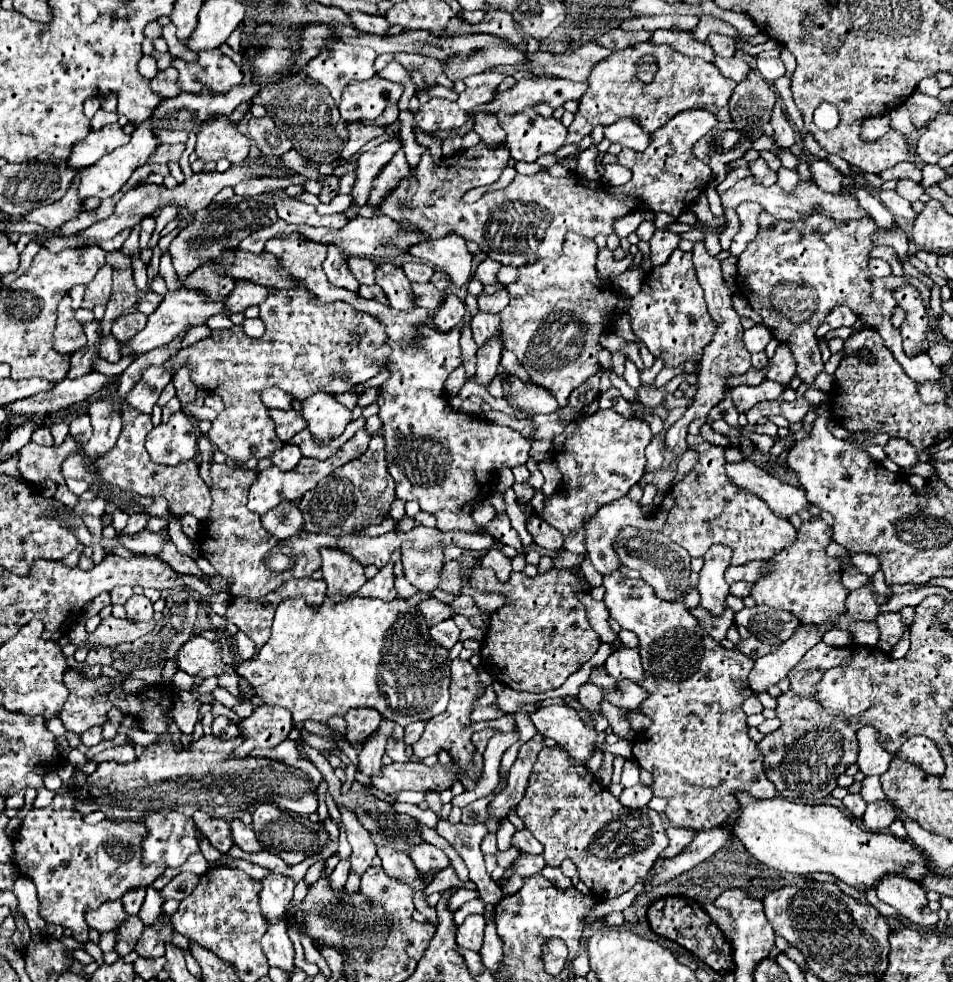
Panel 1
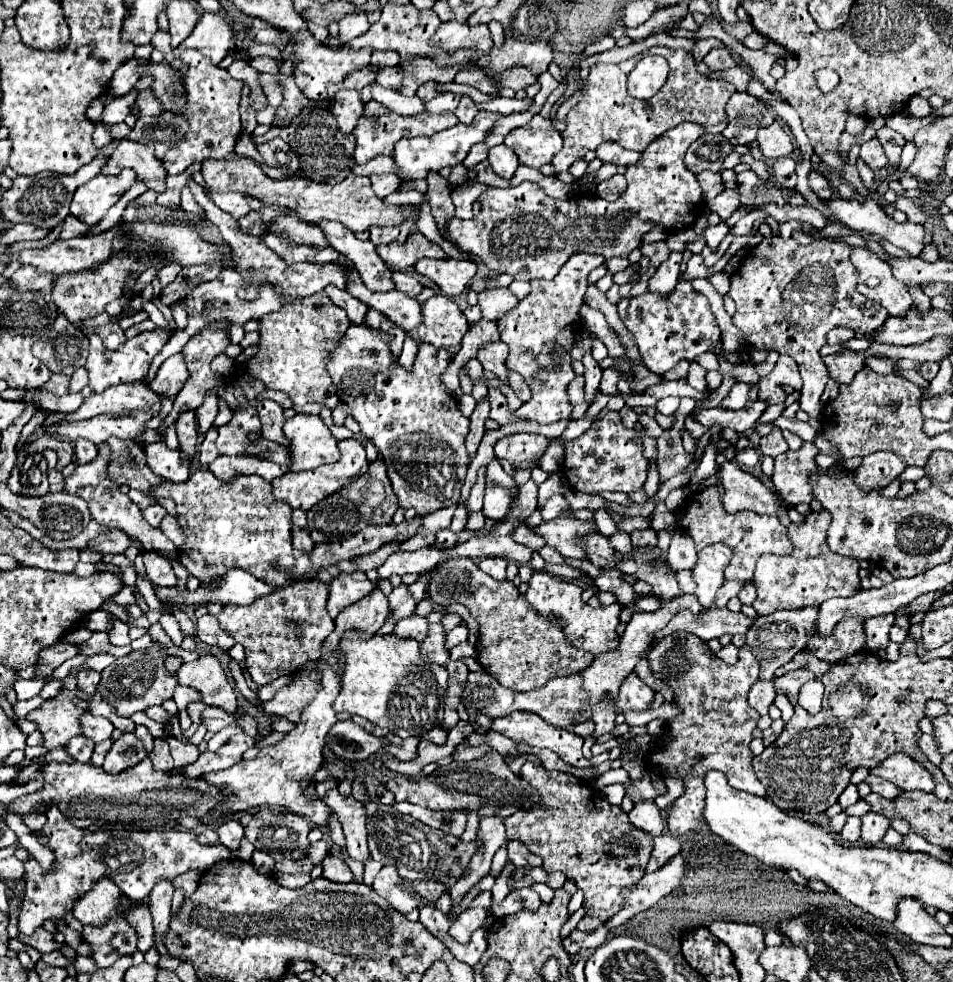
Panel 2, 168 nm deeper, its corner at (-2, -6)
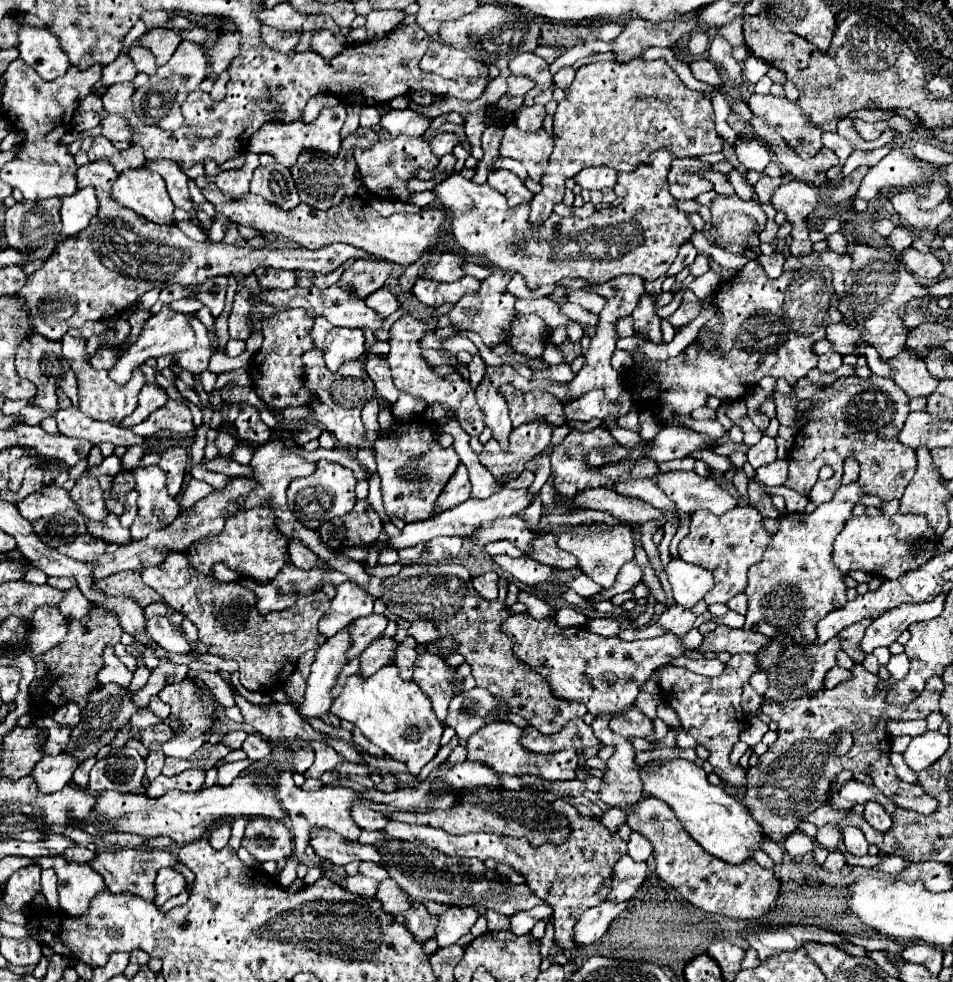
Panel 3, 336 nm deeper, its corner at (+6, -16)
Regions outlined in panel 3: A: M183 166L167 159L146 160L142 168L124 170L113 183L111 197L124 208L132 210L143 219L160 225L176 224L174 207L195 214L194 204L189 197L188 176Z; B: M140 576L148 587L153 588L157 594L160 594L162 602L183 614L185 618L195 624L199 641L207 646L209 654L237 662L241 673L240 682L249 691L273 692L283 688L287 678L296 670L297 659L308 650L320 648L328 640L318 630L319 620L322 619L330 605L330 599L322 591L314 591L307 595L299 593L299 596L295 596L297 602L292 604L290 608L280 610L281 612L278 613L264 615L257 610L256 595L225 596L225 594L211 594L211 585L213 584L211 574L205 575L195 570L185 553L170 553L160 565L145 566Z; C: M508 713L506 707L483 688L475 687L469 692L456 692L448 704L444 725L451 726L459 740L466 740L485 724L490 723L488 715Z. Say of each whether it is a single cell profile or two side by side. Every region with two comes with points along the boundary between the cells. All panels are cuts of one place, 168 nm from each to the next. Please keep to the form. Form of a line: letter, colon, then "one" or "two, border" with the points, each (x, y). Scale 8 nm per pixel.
A: two, border (142, 167), (155, 171), (162, 177), (174, 206)
B: one
C: one

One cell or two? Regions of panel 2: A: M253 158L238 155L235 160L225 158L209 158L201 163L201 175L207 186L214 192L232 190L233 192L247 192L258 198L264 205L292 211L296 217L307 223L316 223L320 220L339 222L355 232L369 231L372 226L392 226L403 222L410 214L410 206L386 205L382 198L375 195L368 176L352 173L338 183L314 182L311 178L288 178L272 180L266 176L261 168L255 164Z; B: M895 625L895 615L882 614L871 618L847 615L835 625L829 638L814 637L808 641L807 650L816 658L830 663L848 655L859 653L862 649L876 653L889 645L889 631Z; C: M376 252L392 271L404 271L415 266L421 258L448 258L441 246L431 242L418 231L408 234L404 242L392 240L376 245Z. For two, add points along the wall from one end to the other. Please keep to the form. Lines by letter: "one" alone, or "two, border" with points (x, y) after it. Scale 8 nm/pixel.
A: one
B: two, border (865, 619), (863, 629), (865, 631), (866, 648)
C: one

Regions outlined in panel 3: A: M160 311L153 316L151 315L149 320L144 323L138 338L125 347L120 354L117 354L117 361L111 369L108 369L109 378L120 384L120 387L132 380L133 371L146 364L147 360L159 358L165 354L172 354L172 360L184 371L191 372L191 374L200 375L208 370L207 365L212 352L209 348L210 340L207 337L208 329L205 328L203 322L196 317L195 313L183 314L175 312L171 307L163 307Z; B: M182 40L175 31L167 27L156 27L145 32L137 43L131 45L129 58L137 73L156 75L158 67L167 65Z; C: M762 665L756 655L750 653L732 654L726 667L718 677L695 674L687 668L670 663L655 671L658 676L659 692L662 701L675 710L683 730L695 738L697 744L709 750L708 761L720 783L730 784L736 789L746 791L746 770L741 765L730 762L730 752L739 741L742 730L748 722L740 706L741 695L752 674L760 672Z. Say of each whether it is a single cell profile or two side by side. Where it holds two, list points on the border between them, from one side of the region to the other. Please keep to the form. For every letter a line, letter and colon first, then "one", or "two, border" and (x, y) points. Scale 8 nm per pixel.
A: two, border (195, 317), (187, 322), (187, 326), (194, 333), (194, 343), (189, 348), (172, 354)
B: two, border (137, 43), (151, 53), (157, 67)
C: one

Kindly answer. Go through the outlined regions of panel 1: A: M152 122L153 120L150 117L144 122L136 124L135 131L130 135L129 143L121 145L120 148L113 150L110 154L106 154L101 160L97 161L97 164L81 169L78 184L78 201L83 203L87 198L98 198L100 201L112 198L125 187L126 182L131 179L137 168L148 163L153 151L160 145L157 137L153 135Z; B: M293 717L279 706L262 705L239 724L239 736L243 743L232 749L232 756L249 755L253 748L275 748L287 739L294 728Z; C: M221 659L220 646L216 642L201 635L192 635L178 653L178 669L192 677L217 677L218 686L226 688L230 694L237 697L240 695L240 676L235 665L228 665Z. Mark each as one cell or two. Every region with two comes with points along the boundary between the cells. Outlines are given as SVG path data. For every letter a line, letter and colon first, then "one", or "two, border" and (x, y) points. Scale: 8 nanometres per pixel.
A: one
B: one
C: one

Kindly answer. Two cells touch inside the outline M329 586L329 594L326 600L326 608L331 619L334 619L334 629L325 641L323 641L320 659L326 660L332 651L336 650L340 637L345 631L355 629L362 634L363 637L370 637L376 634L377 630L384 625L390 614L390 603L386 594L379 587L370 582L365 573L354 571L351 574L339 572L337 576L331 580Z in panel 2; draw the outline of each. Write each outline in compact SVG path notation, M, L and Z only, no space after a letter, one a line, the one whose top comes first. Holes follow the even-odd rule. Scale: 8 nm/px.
M354 571L351 574L339 572L328 586L329 594L326 600L326 608L331 619L334 619L346 606L368 596L376 585L367 579L365 573Z
M375 586L374 590L359 599L358 602L351 603L334 618L334 629L325 641L323 641L320 659L326 660L332 651L336 650L340 637L345 631L355 629L363 637L370 637L376 634L377 630L384 625L390 614L390 603L386 594Z

